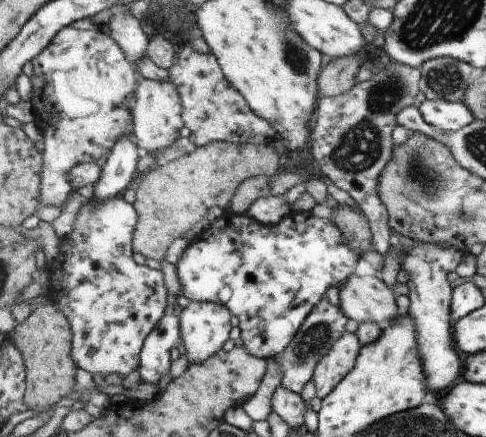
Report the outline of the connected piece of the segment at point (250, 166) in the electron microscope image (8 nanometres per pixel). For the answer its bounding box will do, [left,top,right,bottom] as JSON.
[133,141,281,261]

